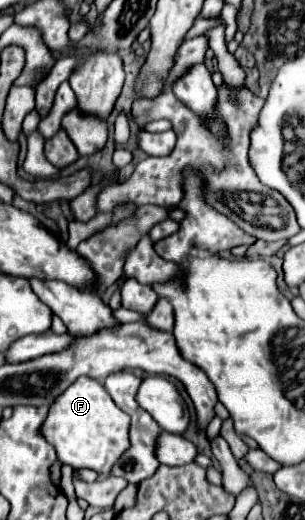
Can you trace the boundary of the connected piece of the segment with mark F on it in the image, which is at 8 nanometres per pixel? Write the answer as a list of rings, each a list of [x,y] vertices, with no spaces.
[[[80,377],[78,383],[72,383],[50,407],[50,413],[42,425],[44,437],[54,443],[58,459],[72,469],[92,469],[100,475],[110,475],[110,467],[118,463],[124,451],[130,449],[130,439],[128,439],[128,427],[130,427],[130,415],[126,415],[122,409],[116,407],[116,403],[110,399],[108,391],[104,389],[102,383],[90,379],[90,377]]]

